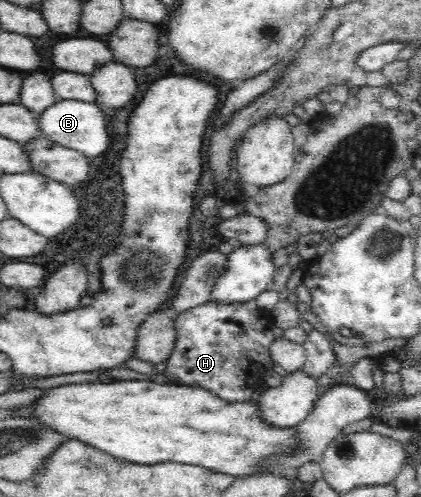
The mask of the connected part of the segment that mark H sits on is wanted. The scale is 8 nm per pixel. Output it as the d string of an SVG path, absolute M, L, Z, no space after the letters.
M255 300L249 301L248 303L232 305L213 304L213 302L207 301L207 303L204 305L191 309L185 314L179 316L173 321L173 325L174 332L176 333L176 337L174 339L174 348L165 361L167 363L167 367L165 367L164 370L165 379L167 379L167 381L171 381L171 384L209 390L217 397L220 397L223 401L226 401L226 403L255 403L255 398L265 389L269 389L268 386L264 388L266 382L265 379L267 379L267 375L265 374L273 373L273 363L271 363L271 356L268 349L276 339L273 337L273 333L271 332L271 326L273 325L272 314L269 310L263 310L259 308L256 305Z

